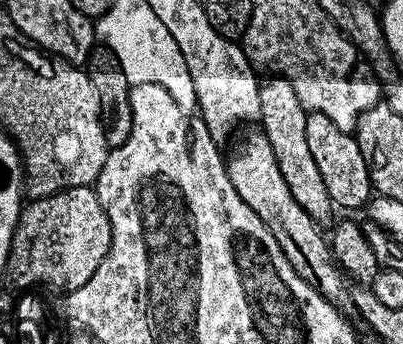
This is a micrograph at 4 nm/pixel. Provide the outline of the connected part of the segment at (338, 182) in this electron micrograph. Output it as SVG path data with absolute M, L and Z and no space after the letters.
M310 111L307 114L307 145L311 148L311 154L315 156L315 166L323 176L333 204L338 208L364 208L374 190L373 182L369 180L367 173L367 161L363 161L363 153L356 138L350 132L339 129L339 125L331 121L331 117L323 117L323 113L318 111Z

